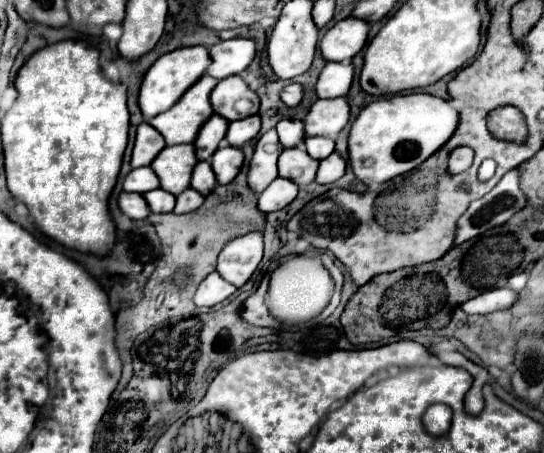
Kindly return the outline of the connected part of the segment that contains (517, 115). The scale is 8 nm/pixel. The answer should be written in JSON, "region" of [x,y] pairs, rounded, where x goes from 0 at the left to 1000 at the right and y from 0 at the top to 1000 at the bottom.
{"region":[[[938,232],[915,236],[904,249],[897,249],[897,285],[908,302],[934,311],[960,311],[960,302],[971,298],[960,249]]]}

